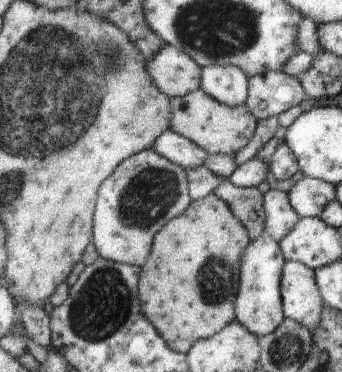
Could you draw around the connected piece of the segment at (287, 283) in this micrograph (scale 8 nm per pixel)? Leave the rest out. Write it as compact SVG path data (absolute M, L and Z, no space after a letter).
M286 261L281 272L280 291L285 316L312 330L317 328L323 306L314 269L299 261Z

